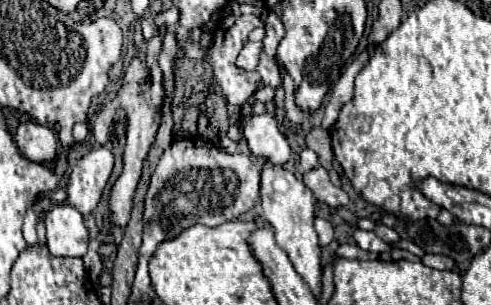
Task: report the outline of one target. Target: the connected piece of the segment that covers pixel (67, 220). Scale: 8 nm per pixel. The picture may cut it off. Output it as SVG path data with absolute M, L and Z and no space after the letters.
M70 205L54 207L46 219L46 245L56 257L84 257L88 249L88 229L82 215Z

